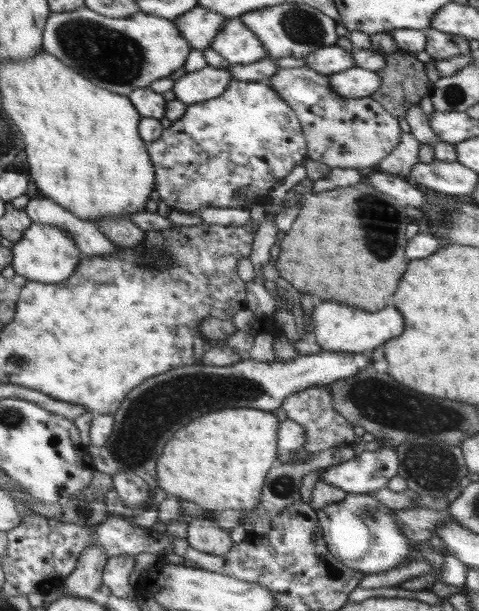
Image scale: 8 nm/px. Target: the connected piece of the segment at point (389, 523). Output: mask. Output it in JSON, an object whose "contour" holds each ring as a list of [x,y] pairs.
{"contour":[[[350,492],[343,500],[326,504],[318,513],[328,550],[344,565],[366,574],[375,574],[406,563],[412,544],[396,522],[394,509],[382,504],[374,494]]]}

